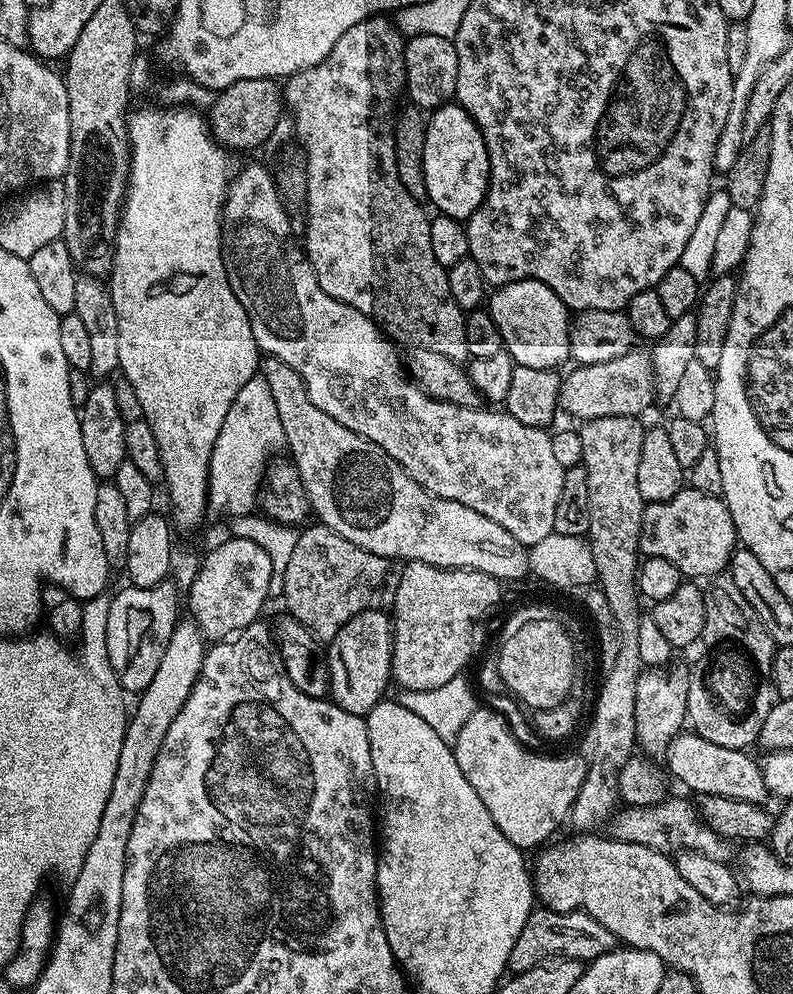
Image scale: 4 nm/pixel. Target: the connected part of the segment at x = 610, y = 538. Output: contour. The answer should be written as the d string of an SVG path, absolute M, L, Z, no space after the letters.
M607 416L606 418L598 418L597 420L586 420L579 425L578 433L582 440L582 460L586 470L586 478L590 486L590 530L588 531L586 540L592 549L592 557L594 558L594 566L596 567L596 580L599 587L604 589L606 594L606 602L610 602L610 610L614 613L614 618L618 618L618 630L620 631L620 645L618 646L618 659L614 661L614 670L610 670L603 677L605 680L600 684L600 693L596 696L596 709L592 712L592 725L588 728L588 733L584 736L584 744L588 748L592 748L592 757L587 757L586 763L588 773L582 782L582 786L578 790L578 798L574 798L574 806L568 811L567 823L573 824L580 834L592 834L597 830L603 829L607 825L613 812L617 811L618 805L621 803L620 791L618 790L618 774L622 770L622 766L626 766L626 762L637 751L636 742L636 719L634 718L634 690L638 687L638 678L640 673L645 671L646 666L642 662L642 654L638 654L638 626L642 615L642 597L638 591L638 565L641 563L642 556L640 551L640 535L642 534L642 518L644 517L644 509L646 501L642 498L642 493L638 491L638 462L642 459L642 438L644 437L645 425L640 425L641 421L634 416Z

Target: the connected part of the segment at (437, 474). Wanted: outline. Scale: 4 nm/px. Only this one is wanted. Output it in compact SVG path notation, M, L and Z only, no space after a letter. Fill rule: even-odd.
M248 164L241 172L239 169L233 175L232 183L229 184L228 193L224 199L224 212L220 215L222 254L230 286L234 290L238 302L242 302L242 310L246 310L246 318L250 318L250 330L256 339L256 347L265 357L278 358L282 362L286 362L286 366L290 366L290 370L296 370L310 394L310 402L314 402L314 406L318 406L318 410L330 414L330 418L334 418L334 422L342 422L342 426L346 426L346 430L354 430L354 434L362 434L362 438L376 443L390 458L400 463L410 478L414 482L420 483L426 491L443 499L449 499L451 502L460 502L463 506L470 507L471 510L476 510L485 515L486 518L490 518L491 521L498 522L503 529L508 530L518 542L525 546L537 544L542 542L542 538L551 536L554 532L554 513L558 511L558 497L562 495L565 470L562 464L557 461L556 456L553 455L551 435L543 428L525 426L523 422L518 422L518 418L511 416L507 410L484 412L483 407L463 408L457 404L451 404L448 400L436 400L430 394L423 392L420 385L410 379L405 365L404 368L400 365L400 356L396 353L398 351L397 345L384 335L377 324L370 317L354 310L346 302L338 302L334 298L330 298L330 294L326 294L326 290L322 290L322 286L318 286L318 278L310 266L305 249L297 241L297 245L292 241L292 224L288 219L290 219L289 213L284 204L281 203L280 196L276 193L276 181L271 171L267 172L260 164Z

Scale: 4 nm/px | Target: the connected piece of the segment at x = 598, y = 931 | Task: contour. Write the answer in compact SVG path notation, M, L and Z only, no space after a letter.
M540 906L526 918L526 926L522 926L522 934L518 934L518 942L514 942L514 950L510 950L507 971L515 974L525 972L546 960L578 960L591 962L602 954L617 947L618 941L602 922L598 922L585 912L555 912Z

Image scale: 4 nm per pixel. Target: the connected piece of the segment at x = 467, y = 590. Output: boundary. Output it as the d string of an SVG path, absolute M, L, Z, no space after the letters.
M409 560L403 565L396 593L392 596L392 679L405 692L434 690L461 675L484 640L484 619L500 600L501 581L490 574L465 568L439 568L424 561Z

